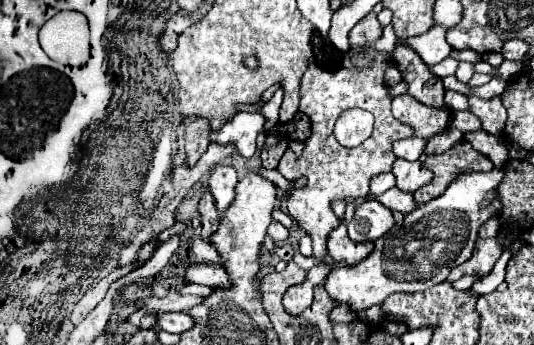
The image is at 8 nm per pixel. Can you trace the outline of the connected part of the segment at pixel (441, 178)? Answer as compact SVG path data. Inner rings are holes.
M459 140L445 154L427 156L425 166L433 172L433 180L415 192L415 200L419 204L441 196L445 192L445 188L449 188L449 184L461 172L489 172L489 170L493 170L493 162L485 154L475 150L467 140Z

